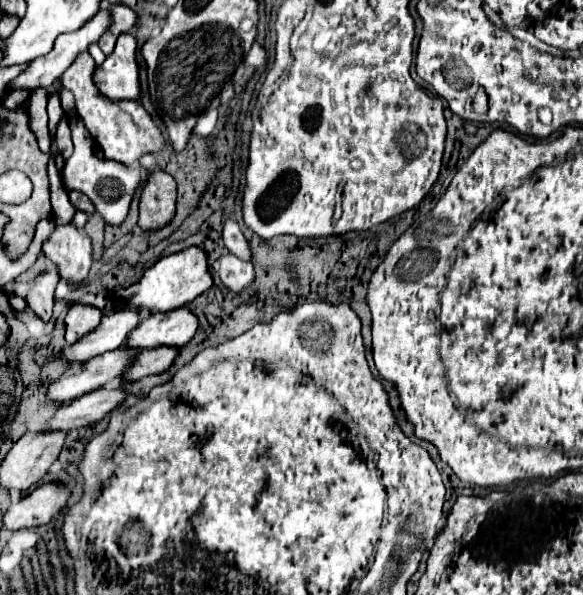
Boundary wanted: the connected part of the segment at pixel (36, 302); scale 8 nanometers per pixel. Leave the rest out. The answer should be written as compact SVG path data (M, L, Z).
M46 271L44 275L40 275L32 289L28 291L26 303L28 309L32 309L36 315L40 315L40 319L44 319L44 315L52 315L52 307L54 307L54 289L60 281L60 275L56 271Z

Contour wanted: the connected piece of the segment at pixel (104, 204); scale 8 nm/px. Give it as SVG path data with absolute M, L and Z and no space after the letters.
M72 117L70 123L72 123L74 153L72 153L70 159L66 159L66 165L62 169L64 187L66 189L78 189L78 191L86 193L90 197L90 201L94 203L96 211L102 215L102 219L108 225L114 225L114 227L122 225L126 215L128 215L132 197L142 183L142 169L140 167L132 169L132 167L126 167L124 163L118 163L114 159L98 157L92 149L92 137L90 137L84 121L80 117Z

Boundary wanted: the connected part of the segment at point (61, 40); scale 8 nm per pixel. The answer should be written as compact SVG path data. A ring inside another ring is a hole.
M106 9L98 11L98 13L96 13L88 23L84 23L78 31L60 35L60 37L54 41L52 51L50 51L48 55L44 55L44 57L38 57L36 61L32 61L32 65L30 65L24 73L20 73L20 75L10 83L10 87L12 87L12 89L18 89L18 87L28 87L28 89L52 87L54 81L64 73L64 69L68 69L68 65L72 65L72 61L74 61L82 51L88 51L88 47L90 47L92 43L98 43L98 39L110 29L110 25L112 25L112 13L106 11Z

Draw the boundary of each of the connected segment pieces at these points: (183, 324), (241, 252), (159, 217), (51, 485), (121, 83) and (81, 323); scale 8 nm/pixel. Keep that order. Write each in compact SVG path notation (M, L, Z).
M172 309L172 313L154 313L144 319L126 339L134 349L154 349L158 345L186 345L198 331L198 317L188 309Z
M226 221L226 223L224 223L222 237L224 237L224 243L226 243L226 247L230 249L230 253L234 253L236 257L240 257L240 259L244 259L244 261L252 261L250 245L248 245L246 237L242 235L242 231L240 231L240 227L238 227L236 221Z
M160 169L152 171L140 195L140 229L158 231L166 227L176 215L176 195L176 181Z
M58 481L42 483L26 497L22 497L20 503L8 507L4 513L4 525L10 531L46 525L64 511L70 497L72 491L66 485Z
M122 33L116 41L114 53L96 69L94 81L108 99L140 99L140 65L136 61L136 51L136 37Z
M74 305L66 315L66 341L68 345L78 343L84 335L92 333L100 325L102 311L92 305Z

